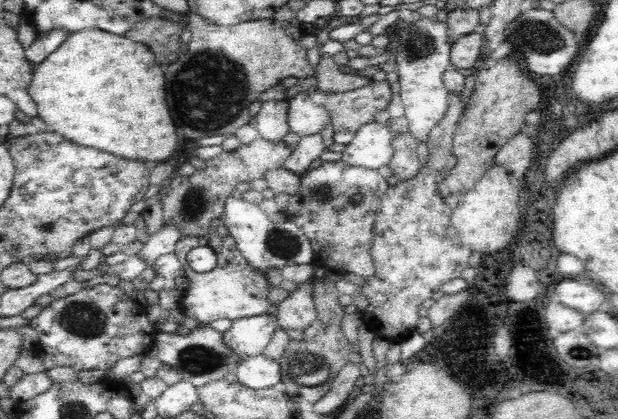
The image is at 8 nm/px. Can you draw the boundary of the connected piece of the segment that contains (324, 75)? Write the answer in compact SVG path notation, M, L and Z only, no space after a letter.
M320 54L320 61L315 69L317 78L317 90L320 94L326 92L348 92L356 90L370 84L372 81L369 77L351 75L343 72L333 57L327 54Z

